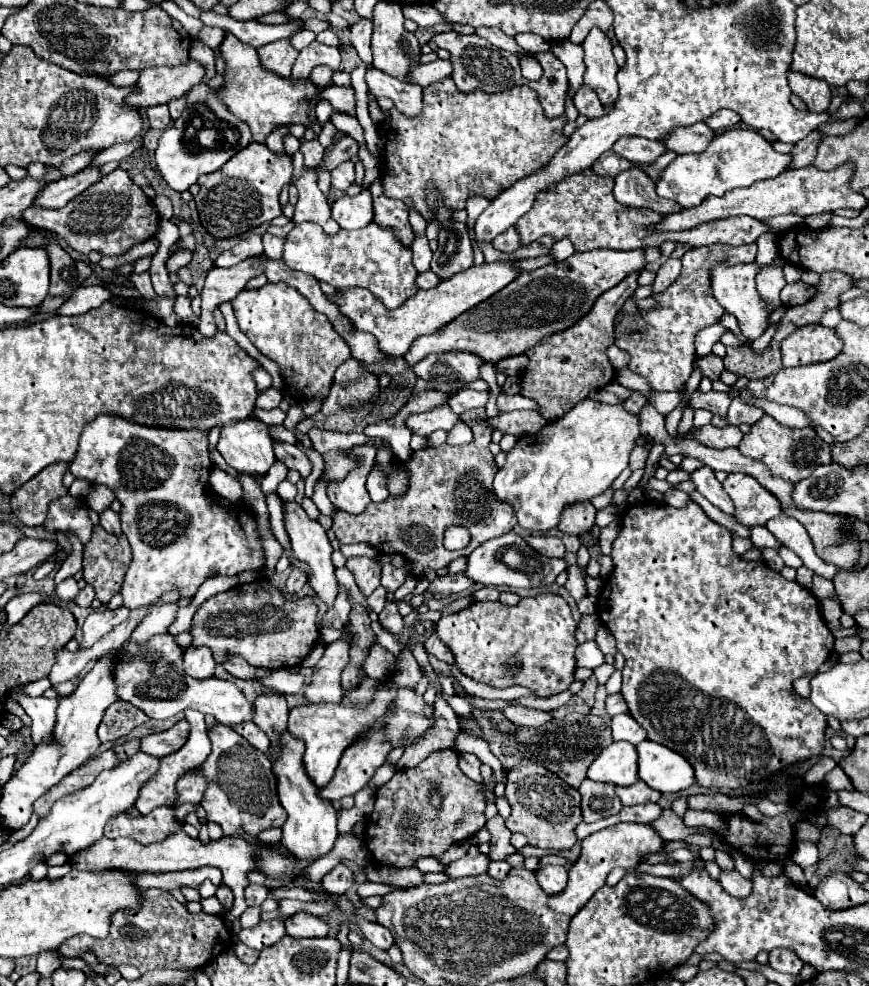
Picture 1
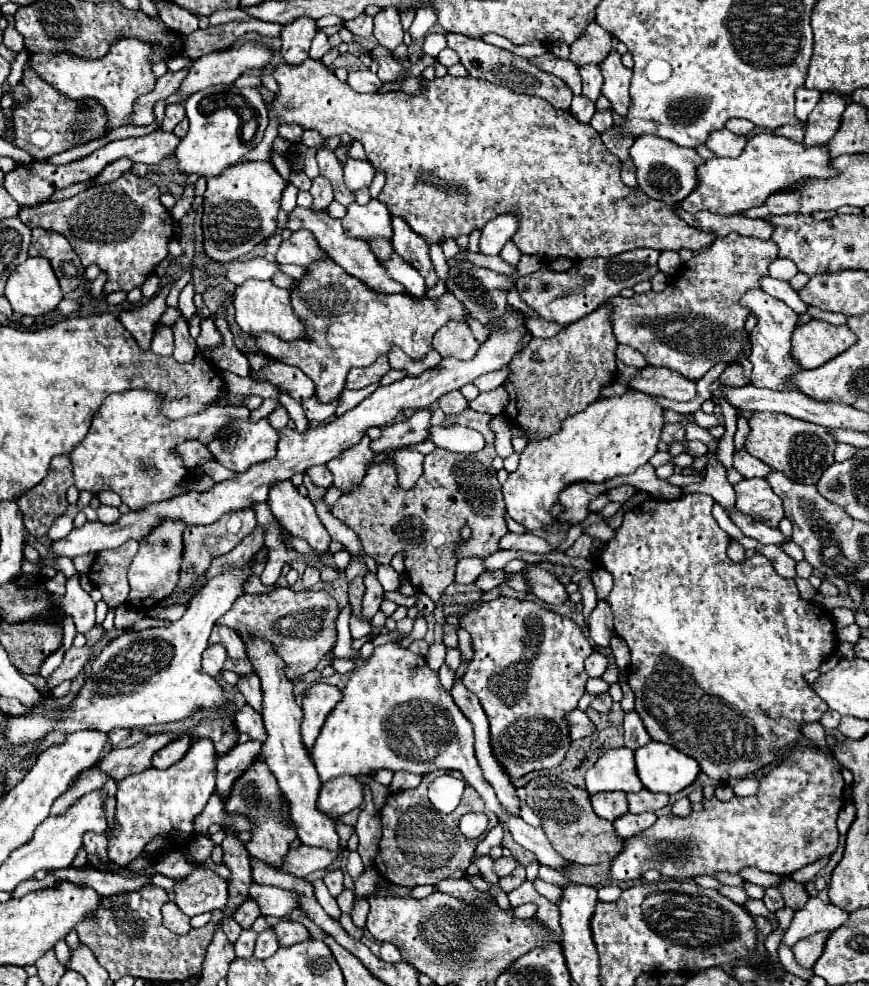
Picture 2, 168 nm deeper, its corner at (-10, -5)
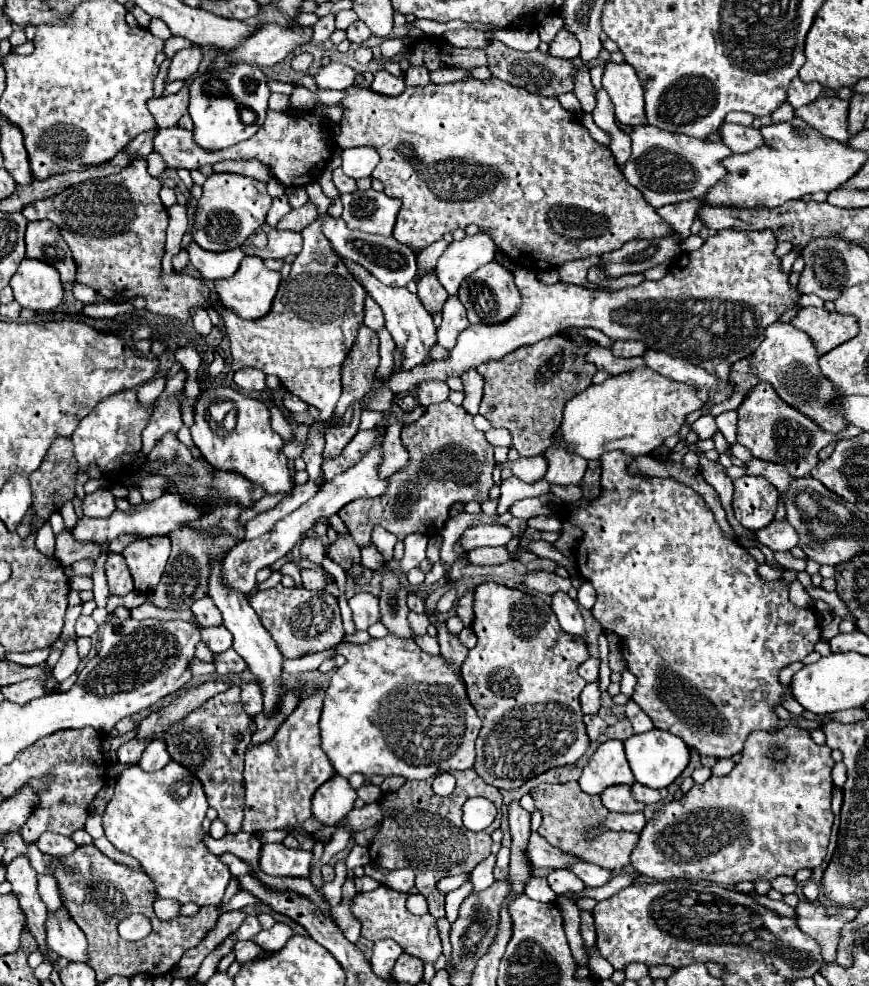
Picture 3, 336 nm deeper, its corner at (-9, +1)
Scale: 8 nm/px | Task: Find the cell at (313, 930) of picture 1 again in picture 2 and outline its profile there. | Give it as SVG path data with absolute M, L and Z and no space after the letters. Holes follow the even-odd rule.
M280 920L280 922L274 926L274 930L276 930L276 934L278 934L282 946L292 946L292 944L310 940L310 932L308 932L308 928L306 928L304 924L300 924L300 922Z

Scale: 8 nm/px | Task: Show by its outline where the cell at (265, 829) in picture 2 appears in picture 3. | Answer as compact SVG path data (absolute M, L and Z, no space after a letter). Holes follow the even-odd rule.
M263 844L259 868L267 876L281 878L307 878L313 852L289 850L283 844Z

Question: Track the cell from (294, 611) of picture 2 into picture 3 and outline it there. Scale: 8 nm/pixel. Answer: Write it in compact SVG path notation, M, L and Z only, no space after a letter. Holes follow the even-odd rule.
M277 584L271 590L259 590L249 598L249 604L255 608L261 624L271 632L279 650L287 658L299 658L303 652L321 652L331 646L337 646L343 638L341 612L337 598L329 592L311 592L305 588L285 588Z

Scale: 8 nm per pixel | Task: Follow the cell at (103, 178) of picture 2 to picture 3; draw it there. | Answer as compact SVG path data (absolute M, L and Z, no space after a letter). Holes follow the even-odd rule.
M157 128L139 134L139 136L125 148L125 152L139 154L139 156L147 156L147 154L151 154L151 152L153 152L153 138L155 138L153 134L155 134L155 132L157 132Z

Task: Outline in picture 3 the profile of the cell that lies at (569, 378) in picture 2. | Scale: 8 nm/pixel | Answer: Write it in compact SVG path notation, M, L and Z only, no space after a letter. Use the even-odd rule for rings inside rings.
M557 334L475 368L485 380L479 414L485 416L493 428L507 428L511 432L511 448L515 448L519 456L529 458L543 454L551 446L555 428L563 420L565 404L591 386L597 368L583 360L583 352L587 352L587 346L579 348L575 342Z

